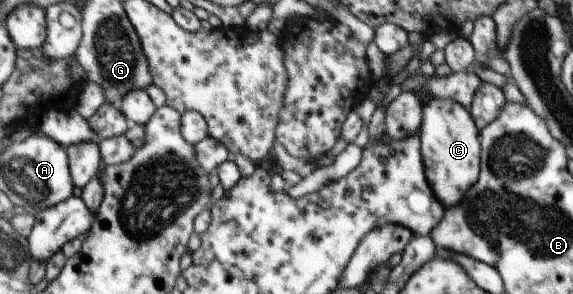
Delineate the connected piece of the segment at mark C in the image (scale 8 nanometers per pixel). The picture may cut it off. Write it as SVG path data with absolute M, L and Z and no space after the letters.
M424 99L420 126L420 151L425 174L437 200L445 208L458 205L480 175L480 130L471 113L457 101Z

